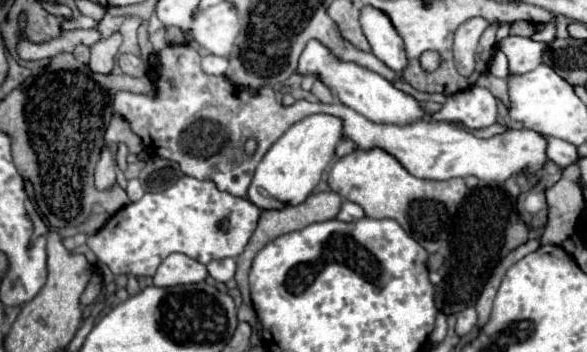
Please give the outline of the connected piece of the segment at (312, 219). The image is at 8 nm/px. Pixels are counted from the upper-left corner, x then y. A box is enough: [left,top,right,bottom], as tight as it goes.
[235,191,343,321]

